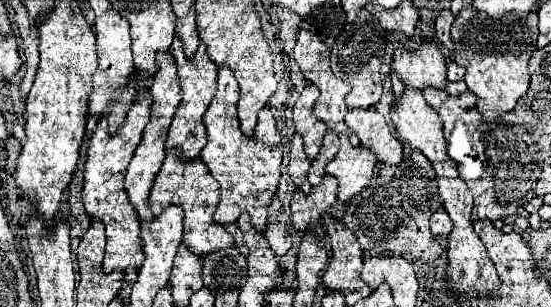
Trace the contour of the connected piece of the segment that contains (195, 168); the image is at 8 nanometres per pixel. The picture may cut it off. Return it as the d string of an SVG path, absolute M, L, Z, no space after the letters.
M169 152L155 178L149 204L155 216L159 216L167 206L173 204L183 208L185 212L183 242L195 256L205 256L211 254L213 250L223 250L227 246L233 246L233 236L223 226L213 222L213 212L215 206L219 204L219 182L209 174L209 170L203 166L199 158L193 162L181 162L179 154Z

